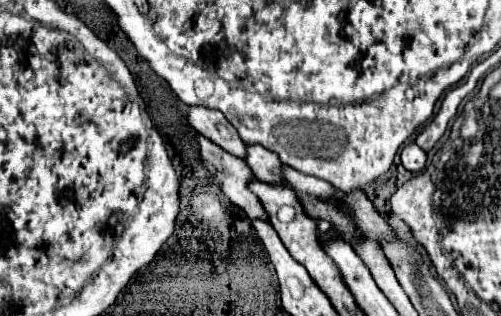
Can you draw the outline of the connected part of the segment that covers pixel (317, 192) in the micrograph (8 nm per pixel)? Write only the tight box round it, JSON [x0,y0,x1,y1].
[283,167,333,199]

